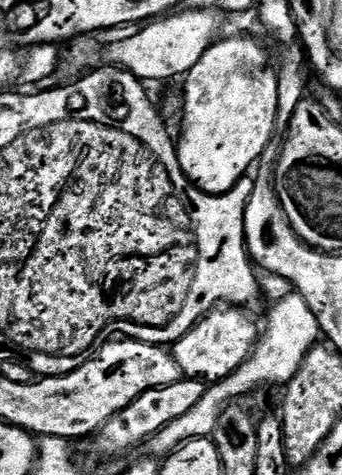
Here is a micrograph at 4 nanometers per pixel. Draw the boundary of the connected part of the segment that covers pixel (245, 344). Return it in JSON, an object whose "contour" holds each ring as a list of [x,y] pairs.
{"contour":[[[219,306],[209,312],[196,326],[192,326],[192,330],[188,330],[188,334],[184,334],[184,338],[176,341],[172,346],[172,355],[176,366],[180,366],[183,377],[187,381],[189,379],[206,380],[207,385],[214,384],[217,380],[228,378],[228,374],[232,374],[232,370],[236,370],[236,366],[240,366],[253,354],[260,339],[260,328],[259,325],[258,328],[254,325],[253,318],[246,312],[249,311],[238,306]]]}

